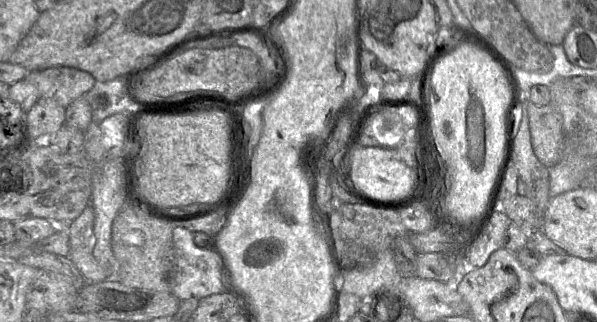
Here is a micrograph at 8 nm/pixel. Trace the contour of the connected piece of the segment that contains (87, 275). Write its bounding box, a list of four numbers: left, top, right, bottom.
[68,203,113,283]

